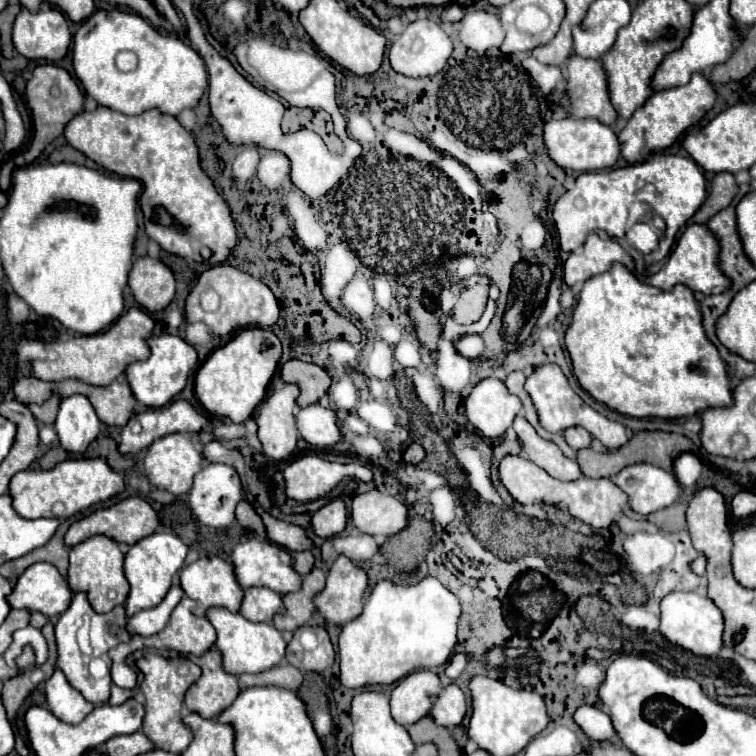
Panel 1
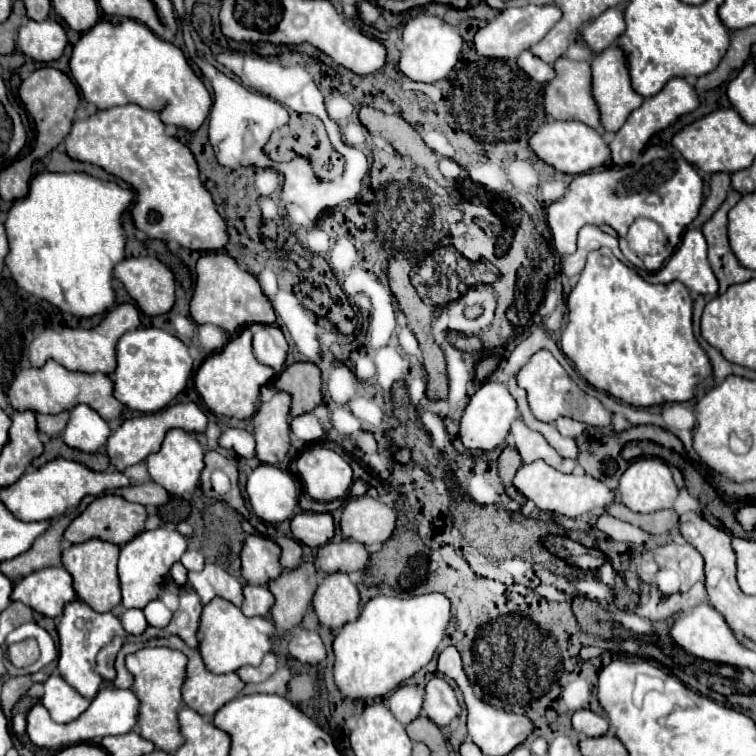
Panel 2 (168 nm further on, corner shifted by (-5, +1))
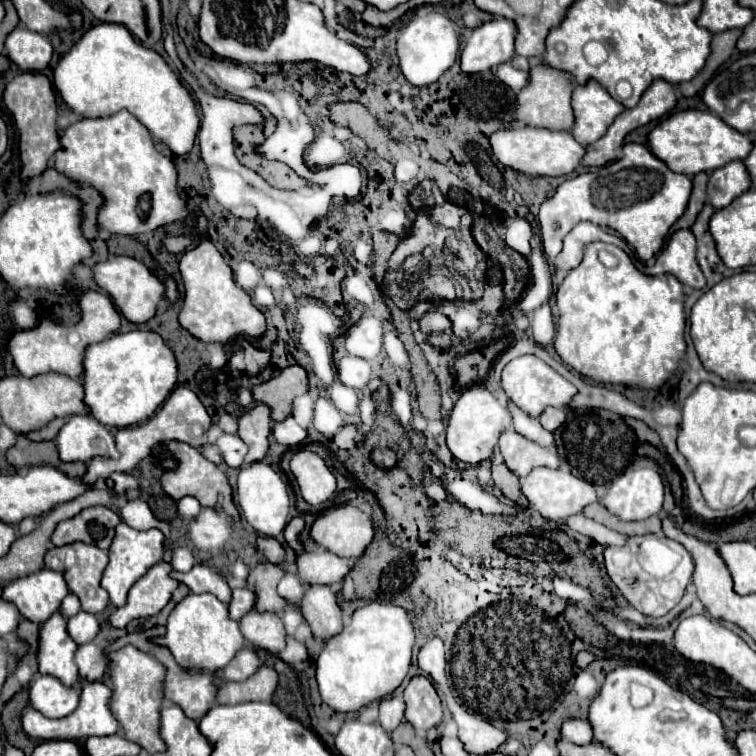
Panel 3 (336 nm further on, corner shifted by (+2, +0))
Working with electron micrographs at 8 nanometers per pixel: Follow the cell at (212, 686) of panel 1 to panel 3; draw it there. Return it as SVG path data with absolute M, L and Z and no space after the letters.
M151 627L151 629L145 629L145 631L129 633L129 635L125 635L123 639L117 639L117 641L111 645L111 649L119 649L119 647L123 647L123 645L135 645L137 649L141 649L141 651L149 653L151 657L159 659L159 661L165 665L165 669L167 669L167 679L165 679L165 685L163 685L163 695L165 695L165 699L169 699L169 701L173 701L175 705L179 705L179 707L183 709L183 713L185 713L189 719L199 721L199 719L215 705L215 695L217 695L217 687L213 685L215 675L213 675L213 673L199 673L199 675L185 673L185 671L177 665L177 661L173 661L173 655L171 655L165 647L157 647L157 645L153 645L153 643L149 641L149 637L153 637L153 635L163 635L163 633L165 633L163 627Z

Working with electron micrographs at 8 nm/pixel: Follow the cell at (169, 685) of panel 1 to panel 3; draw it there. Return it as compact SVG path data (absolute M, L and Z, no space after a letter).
M125 645L117 651L107 653L107 661L113 689L113 701L109 701L109 709L113 709L113 715L117 717L117 723L121 725L125 737L141 745L149 753L165 751L165 743L159 735L159 711L163 703L165 667L133 645Z

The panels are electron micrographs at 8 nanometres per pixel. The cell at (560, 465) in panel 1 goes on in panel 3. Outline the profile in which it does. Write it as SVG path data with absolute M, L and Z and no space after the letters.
M507 429L505 433L501 433L499 449L505 465L519 477L529 475L535 467L557 469L561 465L561 457L553 447L541 447L521 437L515 429Z

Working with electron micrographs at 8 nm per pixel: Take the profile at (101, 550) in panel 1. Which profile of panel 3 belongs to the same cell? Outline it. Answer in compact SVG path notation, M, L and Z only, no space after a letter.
M69 543L63 547L53 547L45 555L45 567L63 573L71 593L75 593L81 601L81 609L87 613L101 613L109 605L109 595L101 589L99 581L103 575L103 569L107 567L107 553L103 549L97 549L97 545L85 545L85 543Z

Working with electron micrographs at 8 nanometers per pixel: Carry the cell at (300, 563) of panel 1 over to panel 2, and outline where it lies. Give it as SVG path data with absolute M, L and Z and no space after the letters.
M292 540L288 552L282 552L280 562L282 562L282 568L296 568L302 562L302 546L300 546L300 542Z

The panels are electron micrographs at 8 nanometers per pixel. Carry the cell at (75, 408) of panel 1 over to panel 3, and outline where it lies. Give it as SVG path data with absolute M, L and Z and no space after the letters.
M91 415L69 417L69 421L59 431L55 443L63 461L89 463L95 457L119 457L111 431L97 423Z

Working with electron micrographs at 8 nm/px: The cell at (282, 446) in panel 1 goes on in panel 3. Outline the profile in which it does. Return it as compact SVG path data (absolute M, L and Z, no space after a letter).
M263 403L255 405L251 411L239 417L239 431L237 435L249 447L245 455L245 463L261 461L269 449L269 435L271 435L271 409Z

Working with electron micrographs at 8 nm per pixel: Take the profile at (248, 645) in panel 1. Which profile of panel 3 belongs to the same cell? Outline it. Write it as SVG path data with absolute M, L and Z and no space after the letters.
M189 593L183 597L175 609L169 613L165 635L151 637L151 643L167 647L175 661L183 667L199 667L211 673L223 669L235 653L243 647L243 635L239 631L239 623L233 621L227 613L227 605L221 603L211 593Z

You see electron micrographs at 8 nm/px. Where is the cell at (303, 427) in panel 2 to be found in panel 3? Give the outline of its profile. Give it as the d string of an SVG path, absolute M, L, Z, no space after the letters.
M287 417L285 421L273 425L273 437L279 445L297 447L307 437L307 431L303 427L299 427L293 417Z

